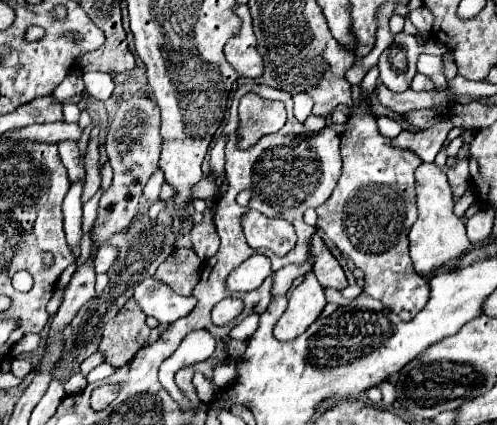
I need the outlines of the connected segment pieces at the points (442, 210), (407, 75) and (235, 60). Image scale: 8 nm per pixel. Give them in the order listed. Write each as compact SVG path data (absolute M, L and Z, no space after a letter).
M423 162L421 168L415 170L415 178L417 178L419 218L409 232L411 260L417 274L423 274L423 278L431 278L437 268L459 260L471 248L471 244L469 244L463 220L453 214L451 188L449 188L447 176L439 170L439 166Z
M405 32L395 34L393 44L381 54L379 58L379 70L381 70L381 82L391 92L405 92L411 86L413 76L417 74L417 56L425 52L425 46L421 46L415 36L409 36Z
M237 6L235 8L237 16L241 18L243 26L235 38L231 38L225 46L225 56L233 64L233 68L239 72L239 76L249 76L249 78L259 78L263 72L263 60L255 50L255 34L251 26L251 14L249 8Z

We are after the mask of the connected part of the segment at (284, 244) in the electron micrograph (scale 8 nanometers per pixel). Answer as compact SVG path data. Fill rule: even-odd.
M255 210L241 218L241 226L251 248L269 250L275 256L285 256L297 242L295 230L287 220L267 218Z

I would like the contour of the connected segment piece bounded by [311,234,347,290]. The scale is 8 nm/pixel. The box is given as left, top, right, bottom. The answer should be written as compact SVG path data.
M319 234L311 238L311 256L313 256L313 274L317 276L321 286L329 286L335 290L347 288L347 278L335 256L329 252L329 248L323 244Z

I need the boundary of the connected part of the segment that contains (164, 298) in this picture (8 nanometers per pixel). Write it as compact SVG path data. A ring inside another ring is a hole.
M147 276L133 292L133 300L147 316L155 316L163 324L171 324L177 318L189 314L197 300L193 296L179 296L155 276Z

